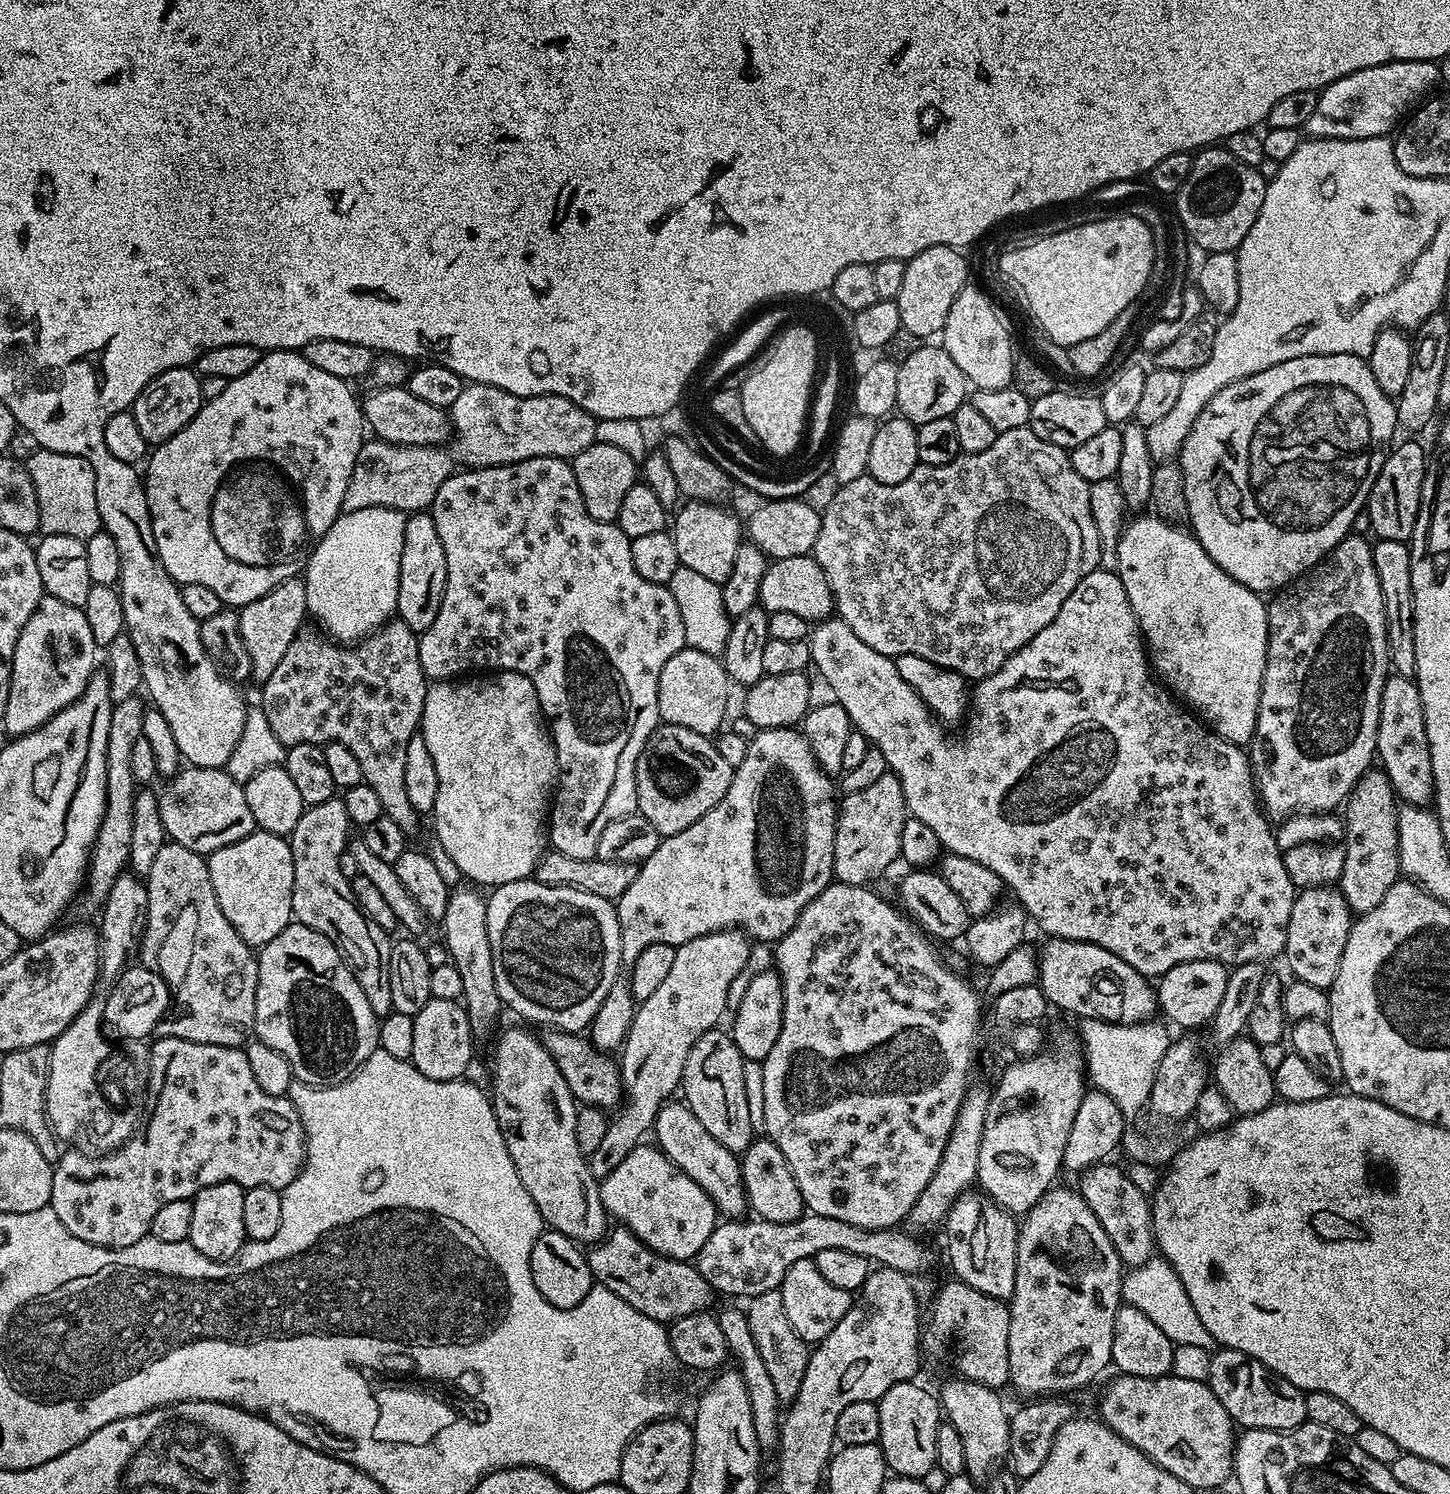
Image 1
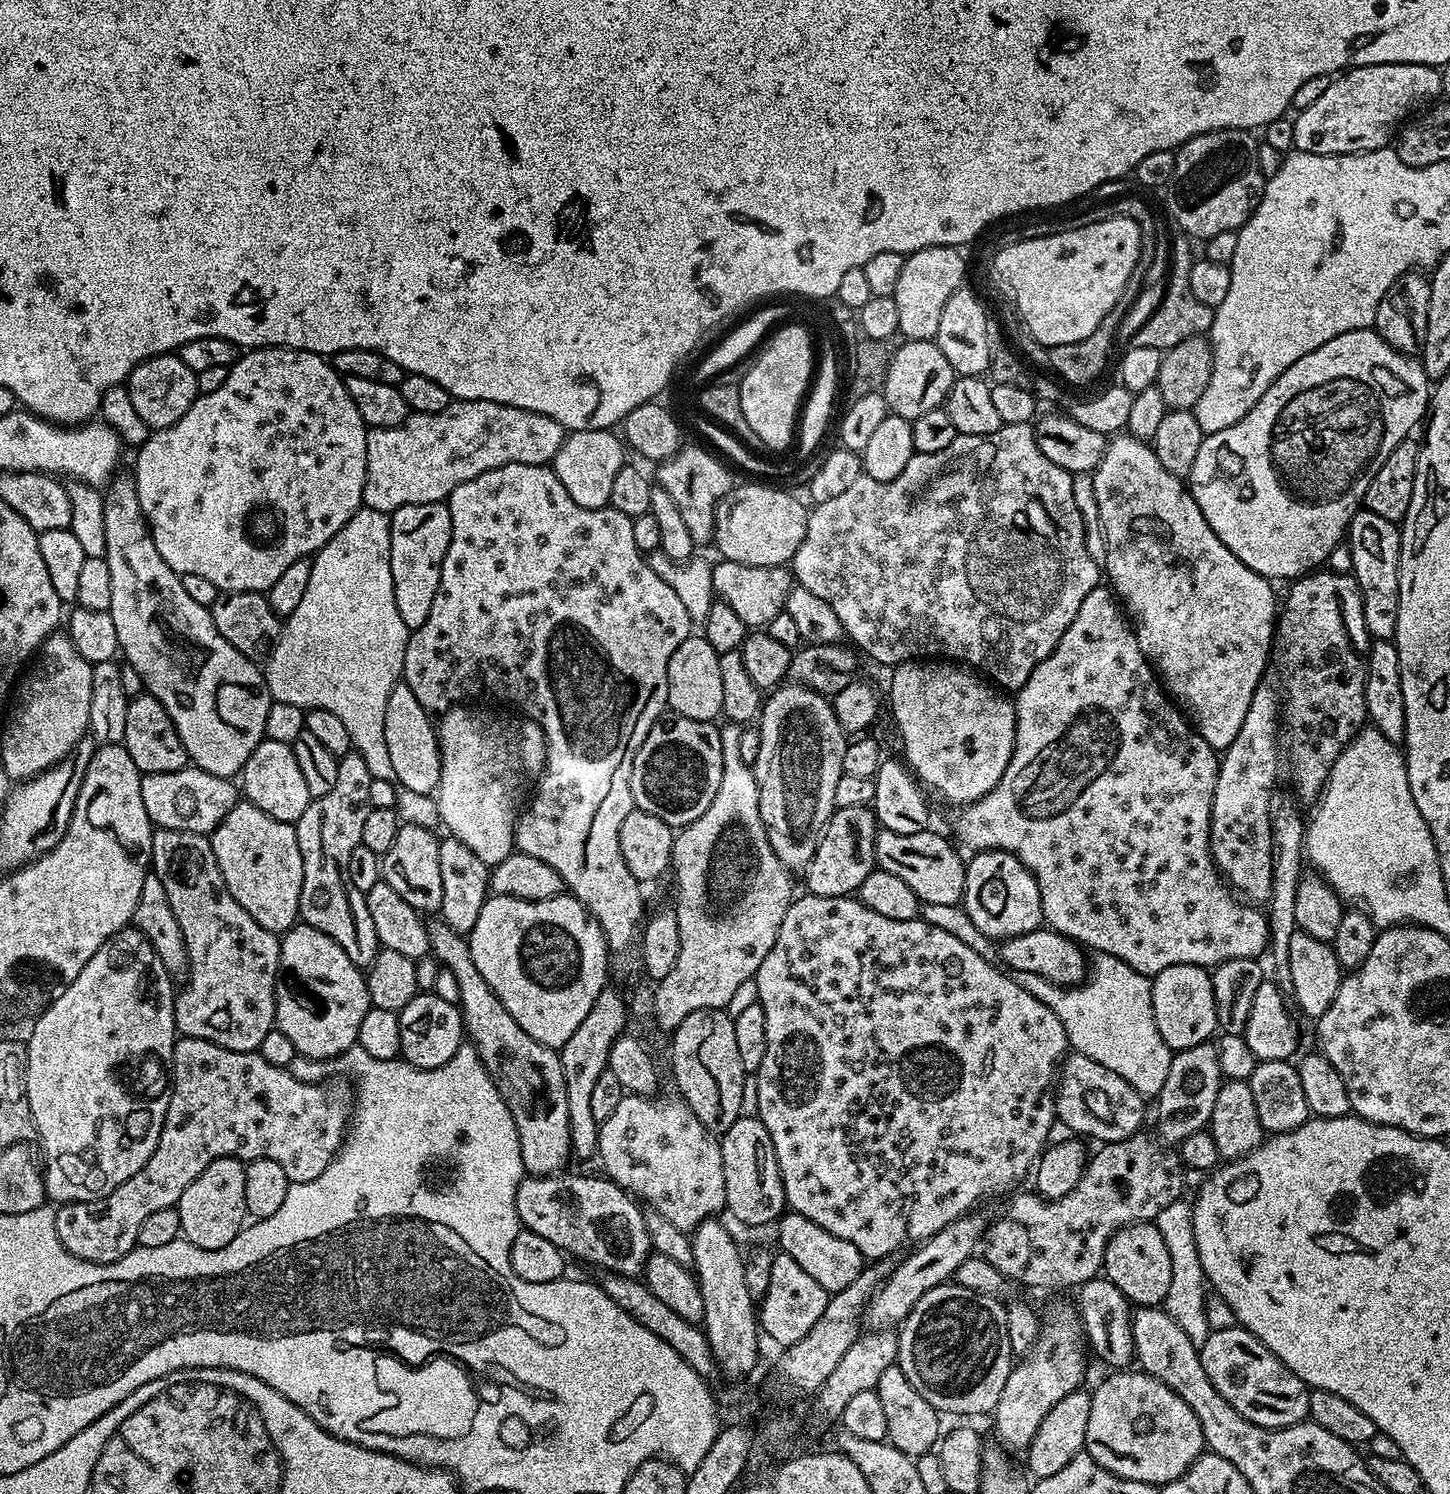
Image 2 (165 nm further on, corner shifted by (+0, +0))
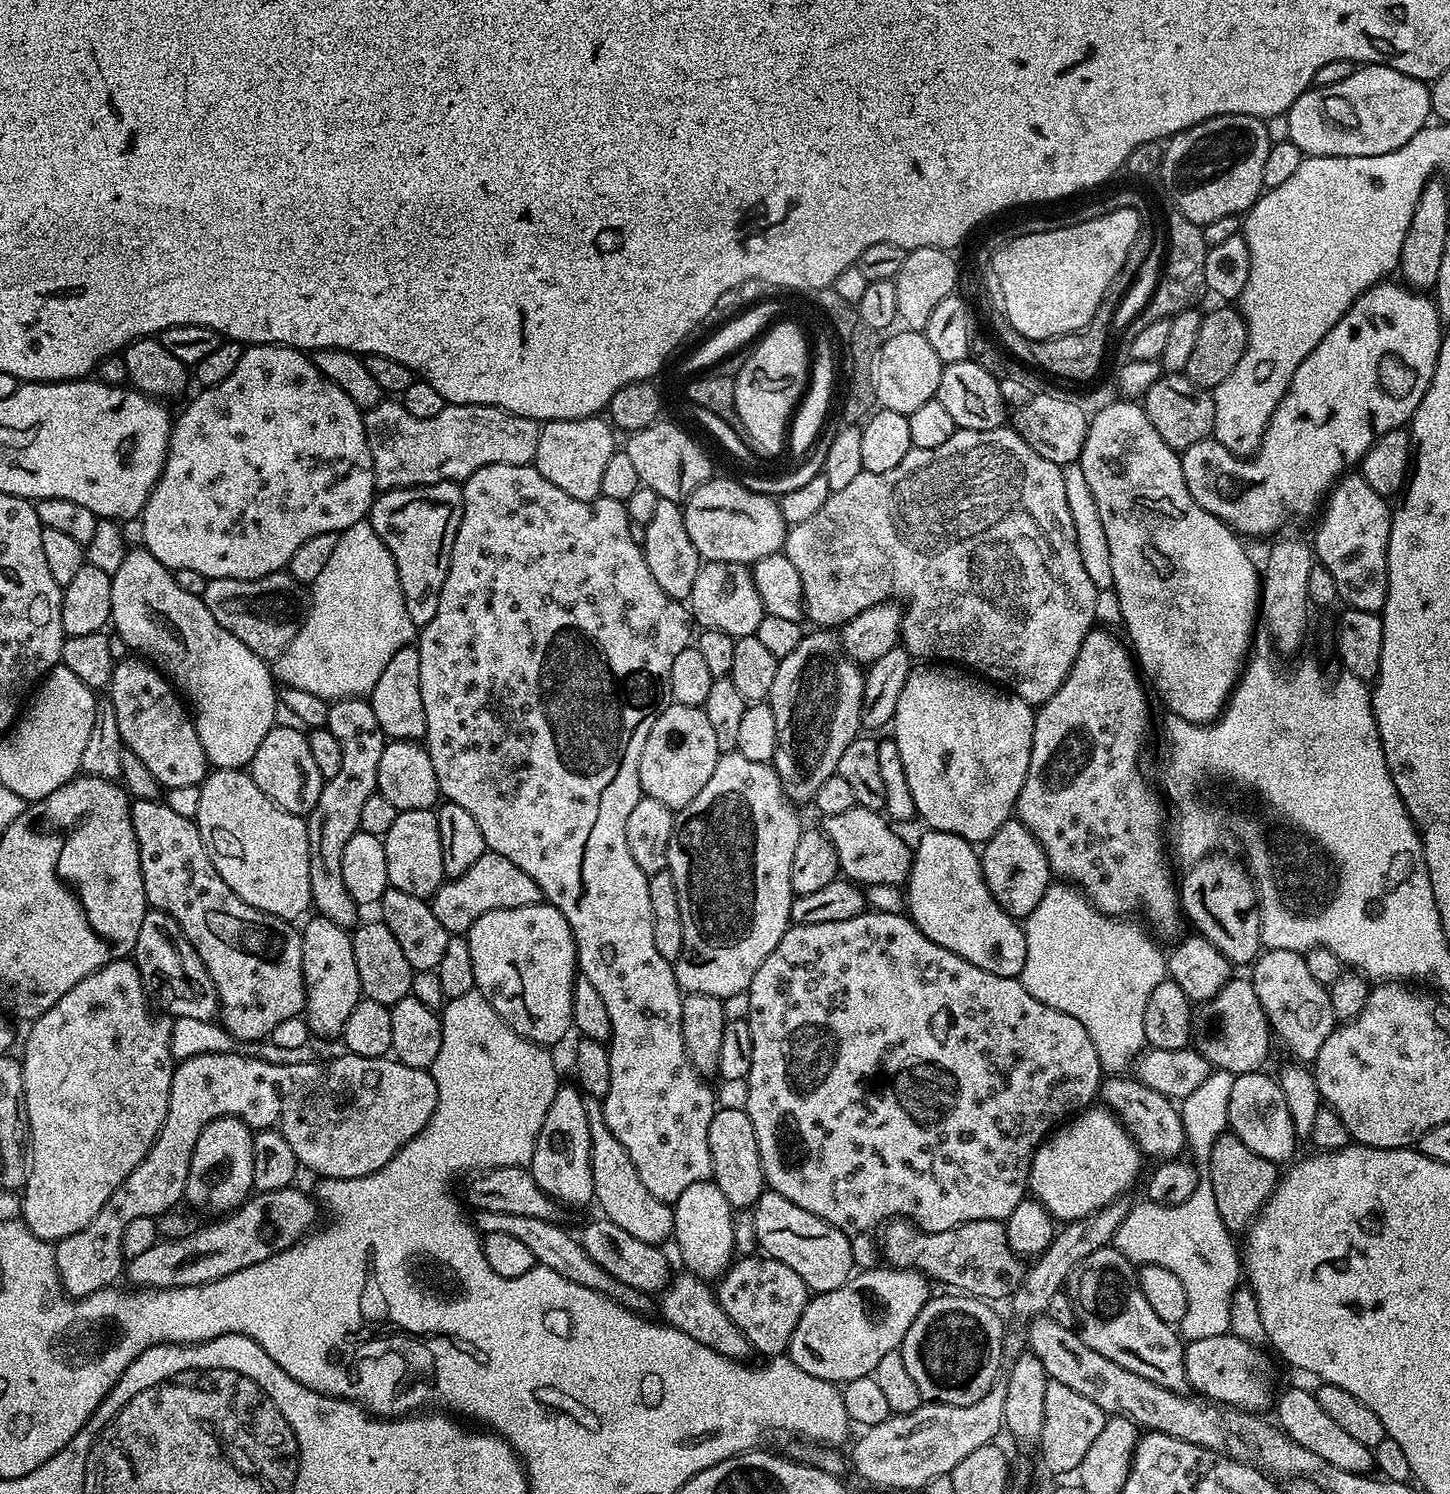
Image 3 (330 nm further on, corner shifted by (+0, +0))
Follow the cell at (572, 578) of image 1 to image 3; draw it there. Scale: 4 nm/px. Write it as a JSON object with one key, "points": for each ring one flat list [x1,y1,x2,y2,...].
{"points":[[532,464,482,466,463,481,462,491,462,518,454,538,446,582,442,582,438,614,434,614,428,625,419,629,418,643,415,645,418,650,422,706,426,710,426,747,434,766,434,778,438,778,441,797,462,806,462,810,468,811,474,822,478,822,488,851,502,854,502,858,510,858,518,870,526,870,526,874,538,882,541,897,553,904,562,918,566,918,576,943,579,975,590,978,606,1011,610,1013,612,1038,607,1045,610,1090,602,1101,606,1126,610,1126,610,1134,622,1142,622,1150,630,1154,630,1162,634,1162,634,1170,638,1170,638,1178,642,1178,646,1190,650,1190,654,1198,675,1205,676,1200,682,1198,682,1193,694,1186,694,1182,712,1180,708,1135,718,1103,713,1089,704,1085,707,1083,686,1054,682,1038,684,996,676,985,673,961,662,958,662,954,658,954,658,946,654,946,649,873,643,872,638,862,634,862,630,846,626,846,626,821,642,795,638,762,642,758,642,746,646,746,646,734,650,734,650,726,654,726,672,700,670,666,674,666,674,658,689,647,694,636,694,624,689,609,681,601,667,596,662,586,654,582,654,574,650,574,650,566,646,566,643,547,635,545,630,538,630,520,625,501,601,495,595,500,570,498,566,490,558,490,554,482,546,482,546,478,542,478,540,471]]}

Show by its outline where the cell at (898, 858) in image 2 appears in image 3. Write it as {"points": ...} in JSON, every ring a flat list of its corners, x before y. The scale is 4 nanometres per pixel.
{"points":[[859,806,843,814,823,817,822,831,834,846,840,862,840,872,861,886,868,884,900,884,908,879,912,869,913,849,894,829,887,815,874,808]]}

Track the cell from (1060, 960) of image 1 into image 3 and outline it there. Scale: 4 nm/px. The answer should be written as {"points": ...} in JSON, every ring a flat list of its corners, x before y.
{"points":[[935,830,925,833,914,844,912,869,906,881,907,915,926,938,966,958,966,962,990,974,1019,977,1026,962,1024,929,1021,921,1002,910,990,894,982,874,980,852,958,834]]}

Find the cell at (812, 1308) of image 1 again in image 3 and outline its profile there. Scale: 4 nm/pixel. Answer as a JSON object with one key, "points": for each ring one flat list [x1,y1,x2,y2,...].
{"points":[[755,1254,737,1259,720,1277,714,1291,717,1304,720,1304,722,1310,729,1316,730,1322,734,1322,751,1347,757,1353,760,1351,764,1355,761,1357,764,1358,783,1356,787,1353,788,1343,794,1334,794,1326,798,1326,798,1318,802,1318,802,1310,810,1299,810,1290,806,1282,802,1282,802,1278,798,1278,798,1274,790,1270,790,1266,772,1259,767,1254]]}

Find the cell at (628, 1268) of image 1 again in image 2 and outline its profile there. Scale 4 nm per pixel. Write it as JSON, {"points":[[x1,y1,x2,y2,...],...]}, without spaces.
{"points":[[525,1175,516,1187,516,1209,521,1225,527,1231,542,1234,542,1238,550,1238,569,1257,577,1256,605,1273,639,1277,652,1252,641,1205,603,1175,568,1175]]}

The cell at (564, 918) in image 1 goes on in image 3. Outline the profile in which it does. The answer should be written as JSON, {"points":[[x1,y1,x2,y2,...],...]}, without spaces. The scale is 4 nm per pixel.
{"points":[[541,902,534,906,522,906,514,910,490,910,490,914,482,914,482,918,478,918,478,922,474,922,472,927,466,933,466,939,470,946,470,962,474,962,474,982,476,983,475,991,481,992,486,998,486,1002,490,1002,490,1006,500,1017,505,1020,510,1027,524,1036,527,1040,532,1040,536,1044,545,1046,553,1046,564,1035,567,1034,568,1028,573,1027,572,1022,572,988,576,985,576,977,578,975,578,965,576,963,576,943,572,937,570,926,566,922,566,918,562,918,562,914,553,904]]}

